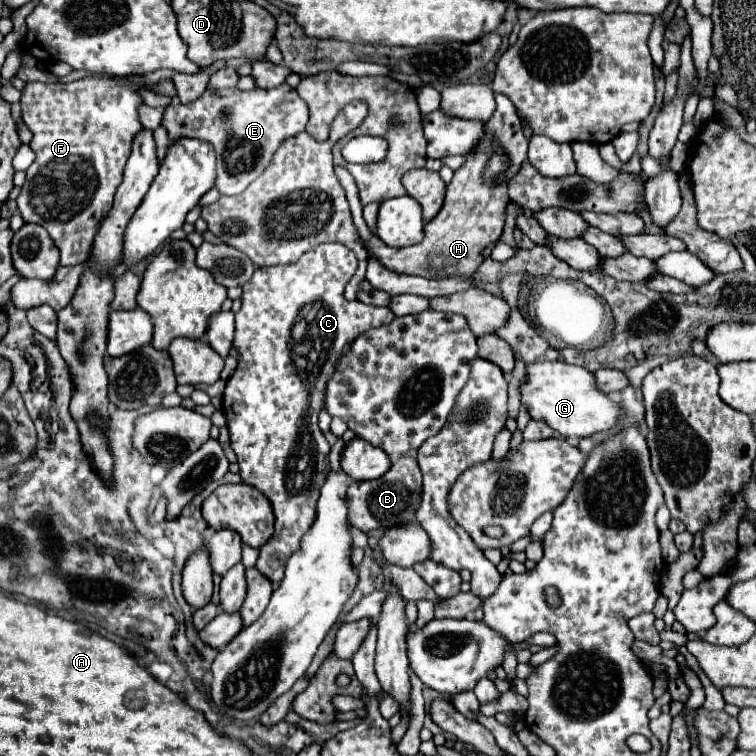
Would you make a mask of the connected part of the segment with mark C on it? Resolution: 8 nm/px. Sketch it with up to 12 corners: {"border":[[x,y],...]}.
{"border":[[325,243],[255,269],[223,393],[243,483],[273,505],[279,585],[329,469],[325,387],[393,321],[345,301]]}

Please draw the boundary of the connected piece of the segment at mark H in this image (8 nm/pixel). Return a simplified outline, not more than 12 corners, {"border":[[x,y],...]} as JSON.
{"border":[[465,157],[419,245],[371,235],[355,179],[335,167],[361,241],[391,271],[471,277],[503,231],[507,185]]}

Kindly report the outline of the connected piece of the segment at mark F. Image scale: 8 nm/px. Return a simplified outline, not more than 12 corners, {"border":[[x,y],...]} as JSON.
{"border":[[25,83],[19,213],[87,261],[141,129],[137,85]]}

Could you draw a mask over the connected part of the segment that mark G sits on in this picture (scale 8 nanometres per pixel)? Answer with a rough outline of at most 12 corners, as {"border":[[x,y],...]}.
{"border":[[527,365],[521,403],[565,439],[607,433],[621,405],[585,367]]}

